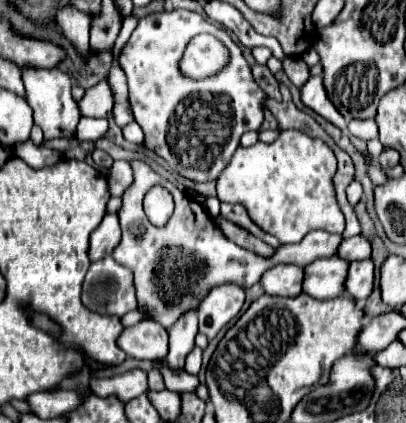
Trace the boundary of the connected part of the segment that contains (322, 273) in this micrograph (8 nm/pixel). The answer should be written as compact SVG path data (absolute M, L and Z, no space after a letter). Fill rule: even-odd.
M330 256L330 258L320 258L308 264L306 278L304 278L304 292L310 296L316 296L320 300L326 298L336 298L342 296L346 286L346 276L348 276L348 260L340 256Z

